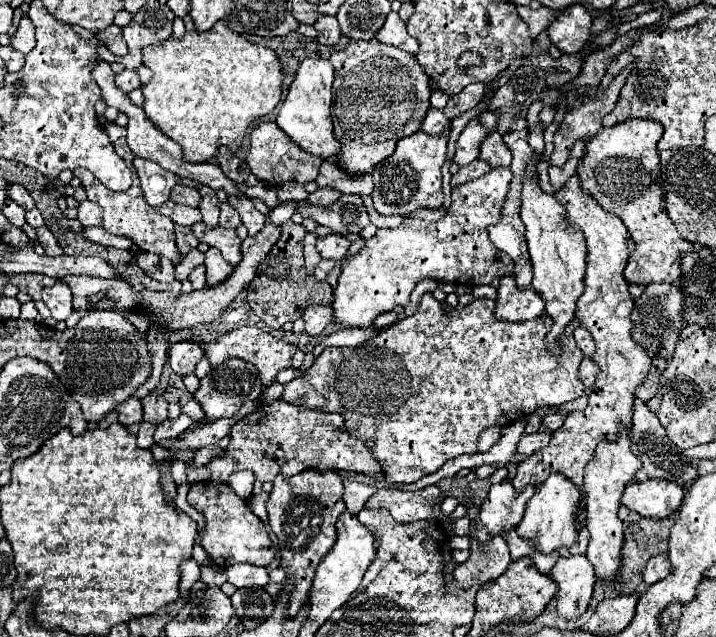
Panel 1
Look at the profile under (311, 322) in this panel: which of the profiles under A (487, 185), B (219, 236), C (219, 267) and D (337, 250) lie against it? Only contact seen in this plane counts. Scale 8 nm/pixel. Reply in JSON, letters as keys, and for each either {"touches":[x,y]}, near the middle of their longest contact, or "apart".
{"A":{"touches":[332,312]},"B":"apart","C":"apart","D":"apart"}

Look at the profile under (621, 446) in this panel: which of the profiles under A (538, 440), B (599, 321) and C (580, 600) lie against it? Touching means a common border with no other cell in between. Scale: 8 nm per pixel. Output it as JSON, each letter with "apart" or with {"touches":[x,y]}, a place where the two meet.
{"A":"apart","B":{"touches":[595,451]},"C":{"touches":[592,566]}}

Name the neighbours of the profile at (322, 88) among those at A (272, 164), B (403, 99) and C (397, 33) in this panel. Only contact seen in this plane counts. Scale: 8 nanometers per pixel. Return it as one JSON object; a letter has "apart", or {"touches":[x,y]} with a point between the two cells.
{"A":{"touches":[297,144]},"B":{"touches":[330,109]},"C":"apart"}

